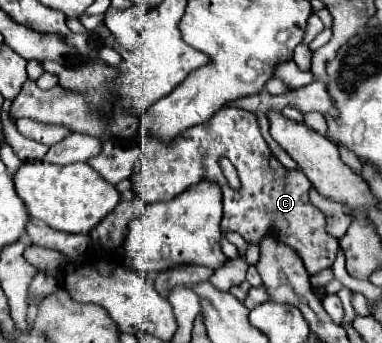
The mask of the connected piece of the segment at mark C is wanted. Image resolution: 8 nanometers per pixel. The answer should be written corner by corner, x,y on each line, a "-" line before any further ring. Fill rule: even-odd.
103,96
103,104
109,104
107,112
107,132
101,136
101,142
111,138
131,140
143,144
141,171
131,176
132,190
145,202
171,200
185,186
207,178
217,182
223,190
223,232
235,230
249,242
259,242
269,230
277,228
283,242
297,250
307,272
319,274
329,268
339,252
339,244
325,230
325,216
319,208
315,208
309,200
311,182
301,170
285,170
263,140
257,120
251,112
241,108
225,106
205,124
191,126
185,134
179,134
175,140
163,142
157,138
149,138
141,126
141,116
133,114
133,110
125,110
117,106
119,100
115,96
-
221,158
229,158
239,174
239,190
233,190
223,176
219,166

